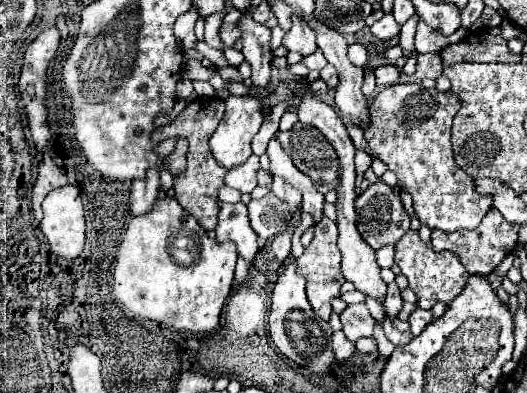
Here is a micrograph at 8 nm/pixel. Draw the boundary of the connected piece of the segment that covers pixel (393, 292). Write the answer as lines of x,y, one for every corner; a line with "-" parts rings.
396,282
388,284
388,292
386,292
384,306
386,306
390,318
396,318
396,314
400,312
400,308
402,308
402,298
400,298
400,288
396,286

